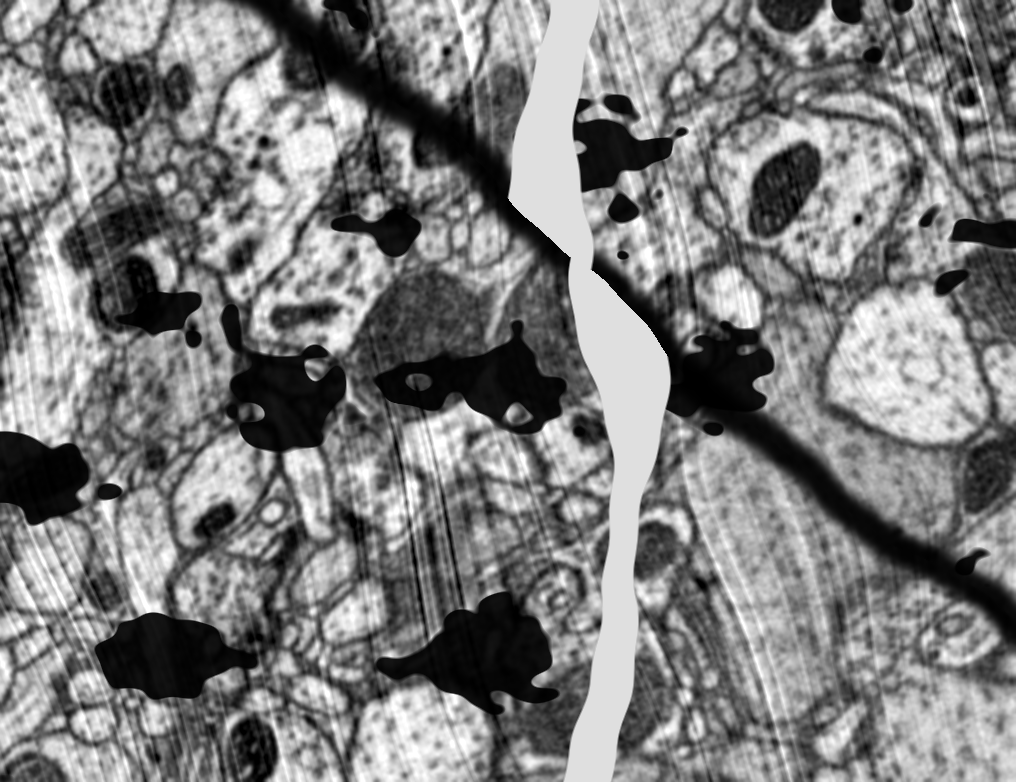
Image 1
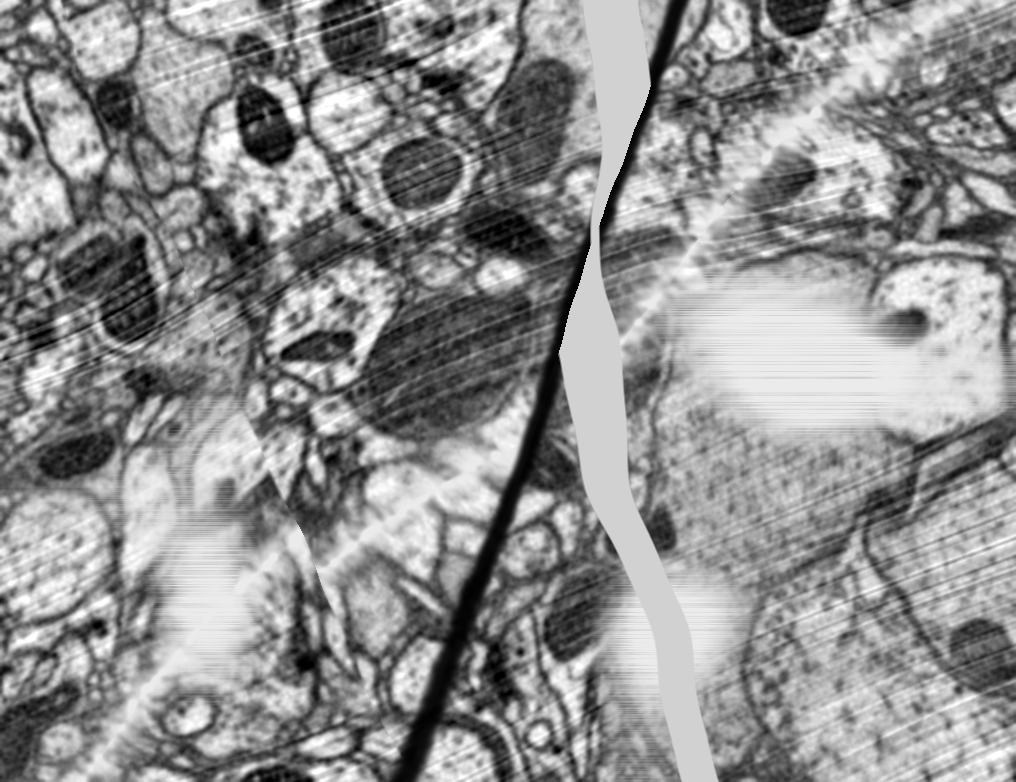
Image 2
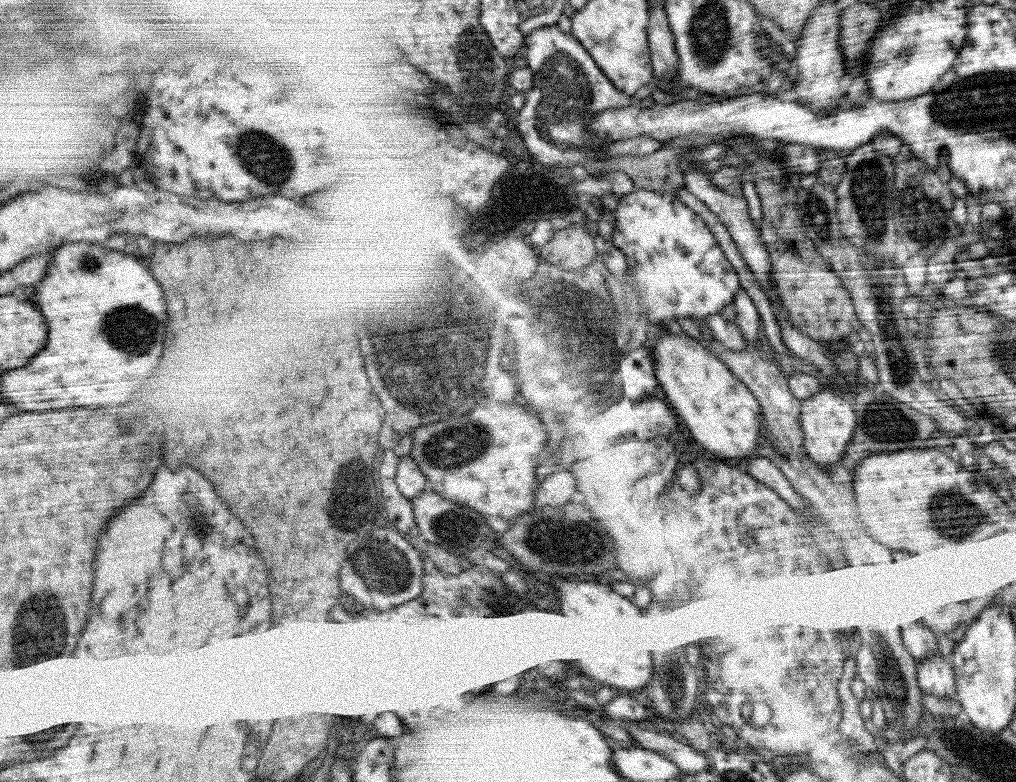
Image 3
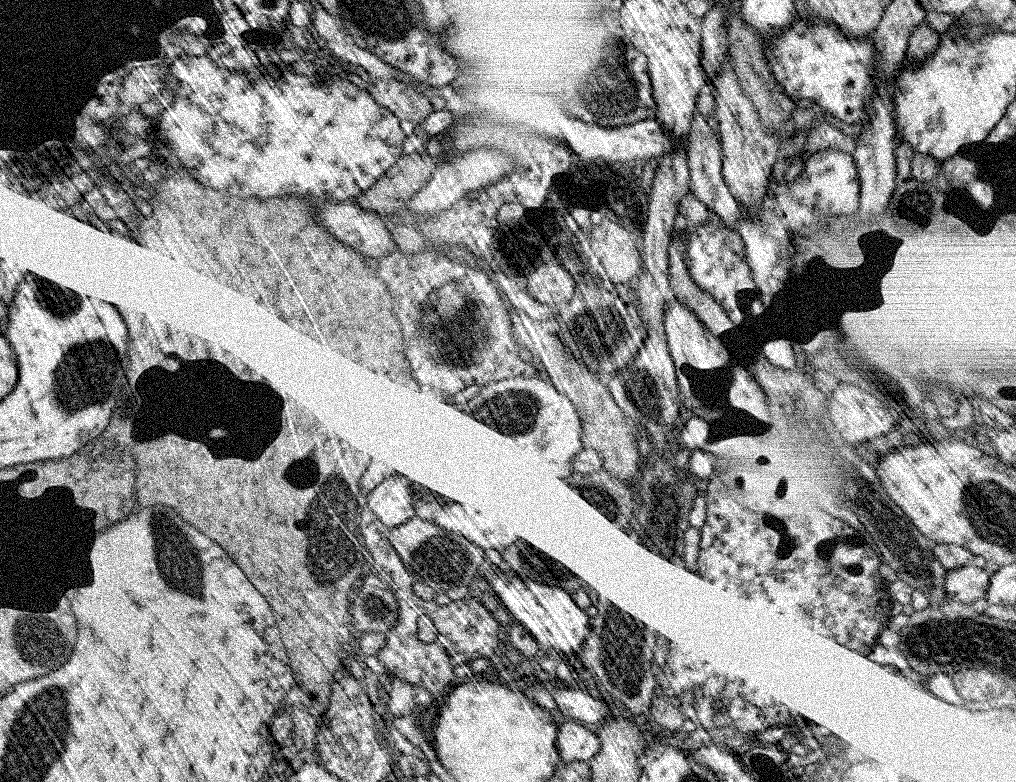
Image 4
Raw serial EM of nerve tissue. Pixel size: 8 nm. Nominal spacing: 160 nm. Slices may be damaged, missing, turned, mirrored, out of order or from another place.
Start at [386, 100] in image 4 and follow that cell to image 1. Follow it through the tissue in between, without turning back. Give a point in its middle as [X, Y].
[743, 73]

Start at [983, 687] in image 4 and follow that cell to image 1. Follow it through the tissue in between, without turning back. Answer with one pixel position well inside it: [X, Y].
[89, 687]

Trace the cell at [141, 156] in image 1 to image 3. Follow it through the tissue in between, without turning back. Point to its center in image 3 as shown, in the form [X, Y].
[859, 20]

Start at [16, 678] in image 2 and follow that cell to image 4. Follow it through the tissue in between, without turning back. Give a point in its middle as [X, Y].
[966, 585]

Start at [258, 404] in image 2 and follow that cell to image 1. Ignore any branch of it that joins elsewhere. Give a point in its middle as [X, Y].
[303, 462]

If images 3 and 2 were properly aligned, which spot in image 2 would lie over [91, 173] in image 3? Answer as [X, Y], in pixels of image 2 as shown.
[950, 204]

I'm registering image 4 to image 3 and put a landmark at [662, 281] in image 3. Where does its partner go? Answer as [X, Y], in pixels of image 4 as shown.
[704, 307]

